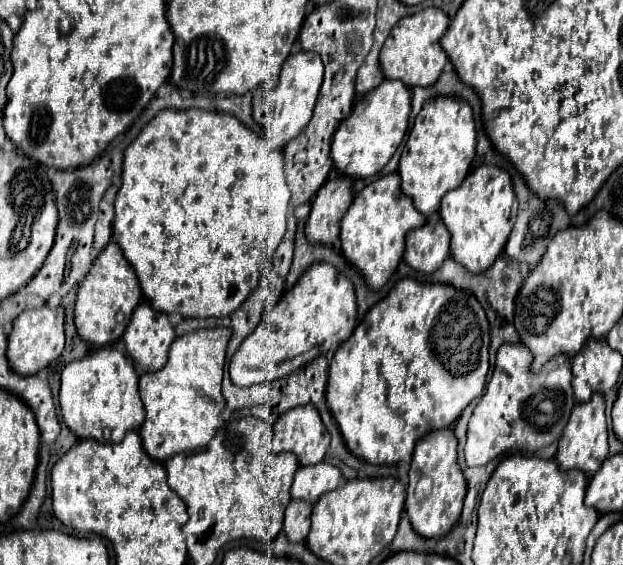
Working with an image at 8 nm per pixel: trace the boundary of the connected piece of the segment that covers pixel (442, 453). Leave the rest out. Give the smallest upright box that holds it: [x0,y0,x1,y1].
[405,429,467,539]

